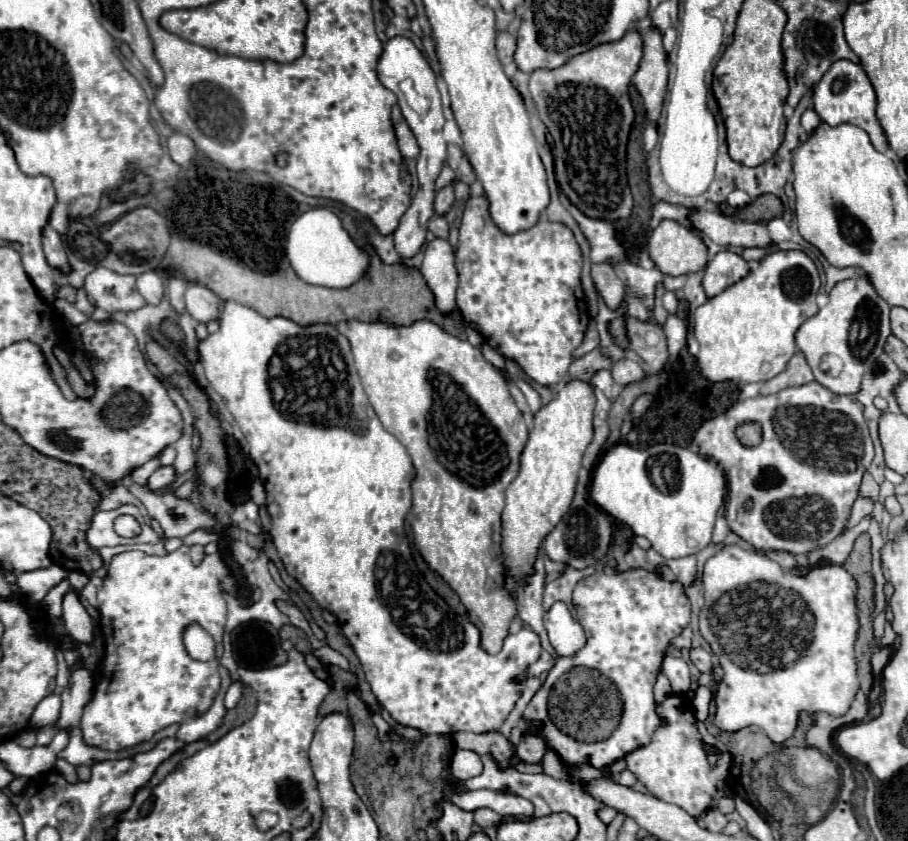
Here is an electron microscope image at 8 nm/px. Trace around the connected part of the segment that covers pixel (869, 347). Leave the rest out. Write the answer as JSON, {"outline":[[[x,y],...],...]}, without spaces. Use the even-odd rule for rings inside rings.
{"outline":[[[864,275],[838,283],[830,293],[830,303],[822,307],[814,317],[804,321],[800,329],[796,331],[796,347],[806,357],[814,373],[814,379],[826,389],[830,389],[832,393],[848,395],[848,397],[856,395],[860,391],[862,377],[872,369],[876,359],[884,353],[884,343],[886,343],[886,337],[890,335],[888,313],[890,313],[890,305],[874,291],[874,287],[870,287]]]}

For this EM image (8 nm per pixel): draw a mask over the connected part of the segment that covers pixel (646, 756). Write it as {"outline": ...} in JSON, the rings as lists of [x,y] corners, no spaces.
{"outline":[[[670,695],[666,701],[662,701],[660,705],[656,705],[656,713],[660,717],[660,721],[666,721],[666,723],[660,723],[658,729],[654,731],[652,735],[652,741],[644,747],[638,747],[636,751],[628,753],[626,755],[626,763],[628,763],[628,769],[636,775],[636,779],[652,793],[656,795],[658,799],[664,799],[668,803],[674,803],[678,807],[684,807],[684,811],[692,813],[694,817],[700,817],[704,811],[710,809],[712,805],[712,797],[716,793],[716,779],[726,779],[728,777],[728,769],[730,769],[730,755],[728,753],[722,753],[722,759],[712,767],[708,763],[708,755],[706,751],[702,751],[702,737],[696,729],[696,719],[694,719],[694,713],[690,707],[684,707],[684,709],[678,709],[676,703],[678,703],[680,697],[676,695]]]}

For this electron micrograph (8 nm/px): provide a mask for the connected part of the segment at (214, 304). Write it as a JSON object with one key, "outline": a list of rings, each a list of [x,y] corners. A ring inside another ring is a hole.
{"outline":[[[188,283],[186,309],[200,323],[208,323],[220,317],[218,297],[212,291],[206,291],[206,287],[198,287],[196,283]]]}

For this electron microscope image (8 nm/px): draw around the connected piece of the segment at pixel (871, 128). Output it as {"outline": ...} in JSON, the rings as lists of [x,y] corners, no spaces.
{"outline":[[[840,59],[840,61],[832,63],[830,69],[822,75],[820,83],[816,85],[814,109],[818,111],[820,119],[832,127],[840,125],[840,123],[852,123],[852,125],[864,129],[870,135],[870,141],[876,147],[876,151],[880,151],[880,153],[888,151],[888,139],[876,117],[876,93],[860,63],[852,63],[848,59]]]}

